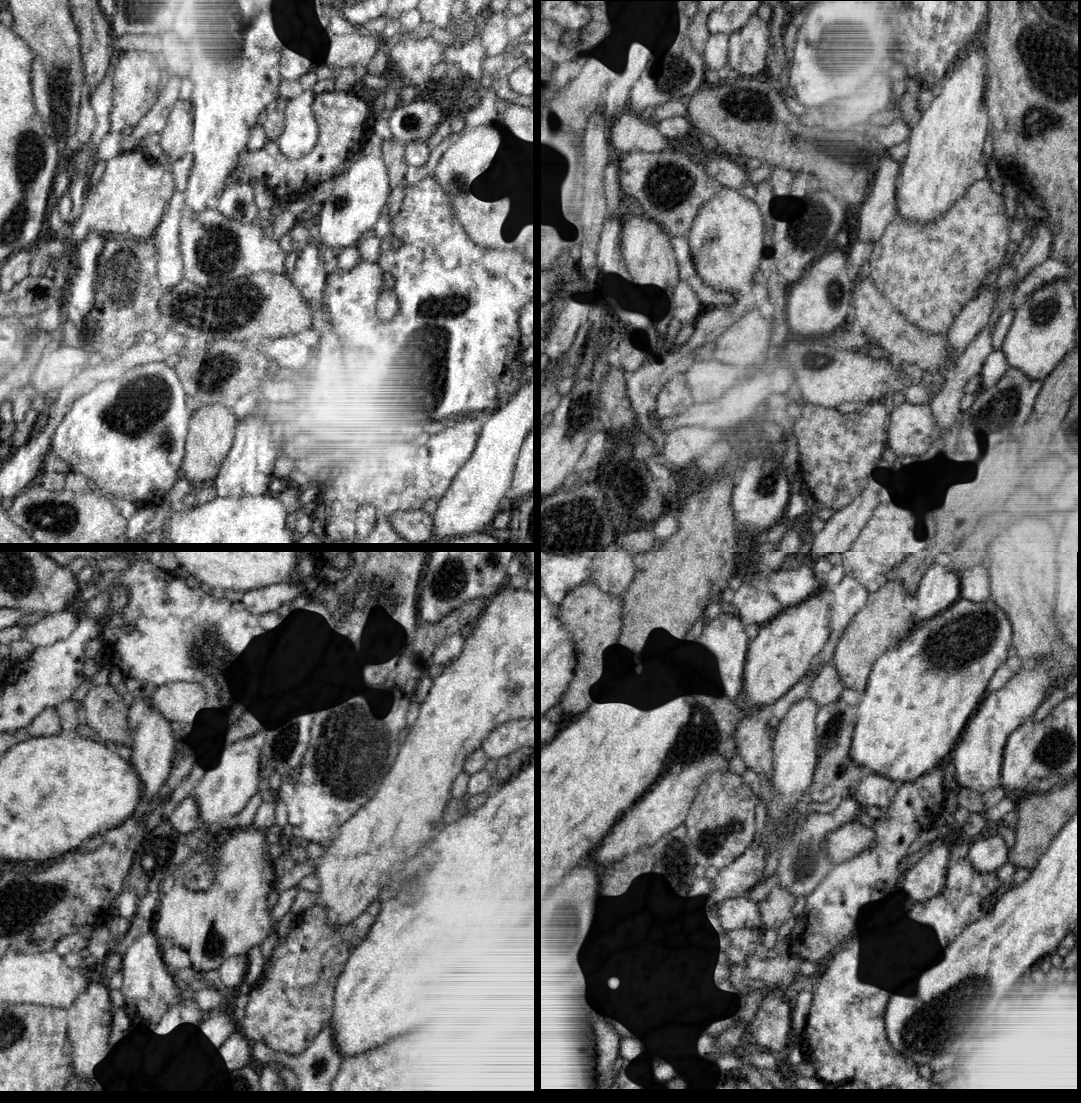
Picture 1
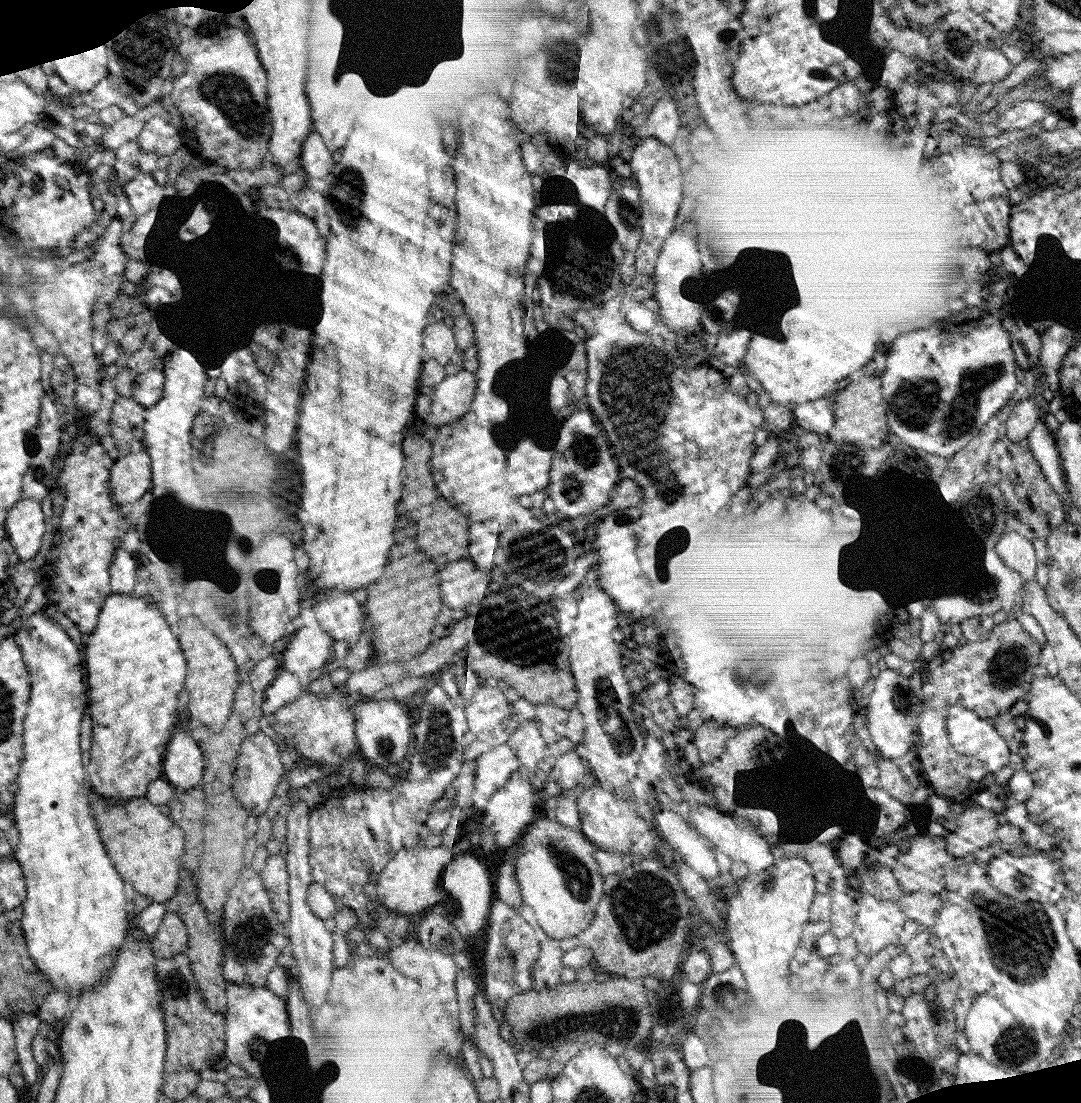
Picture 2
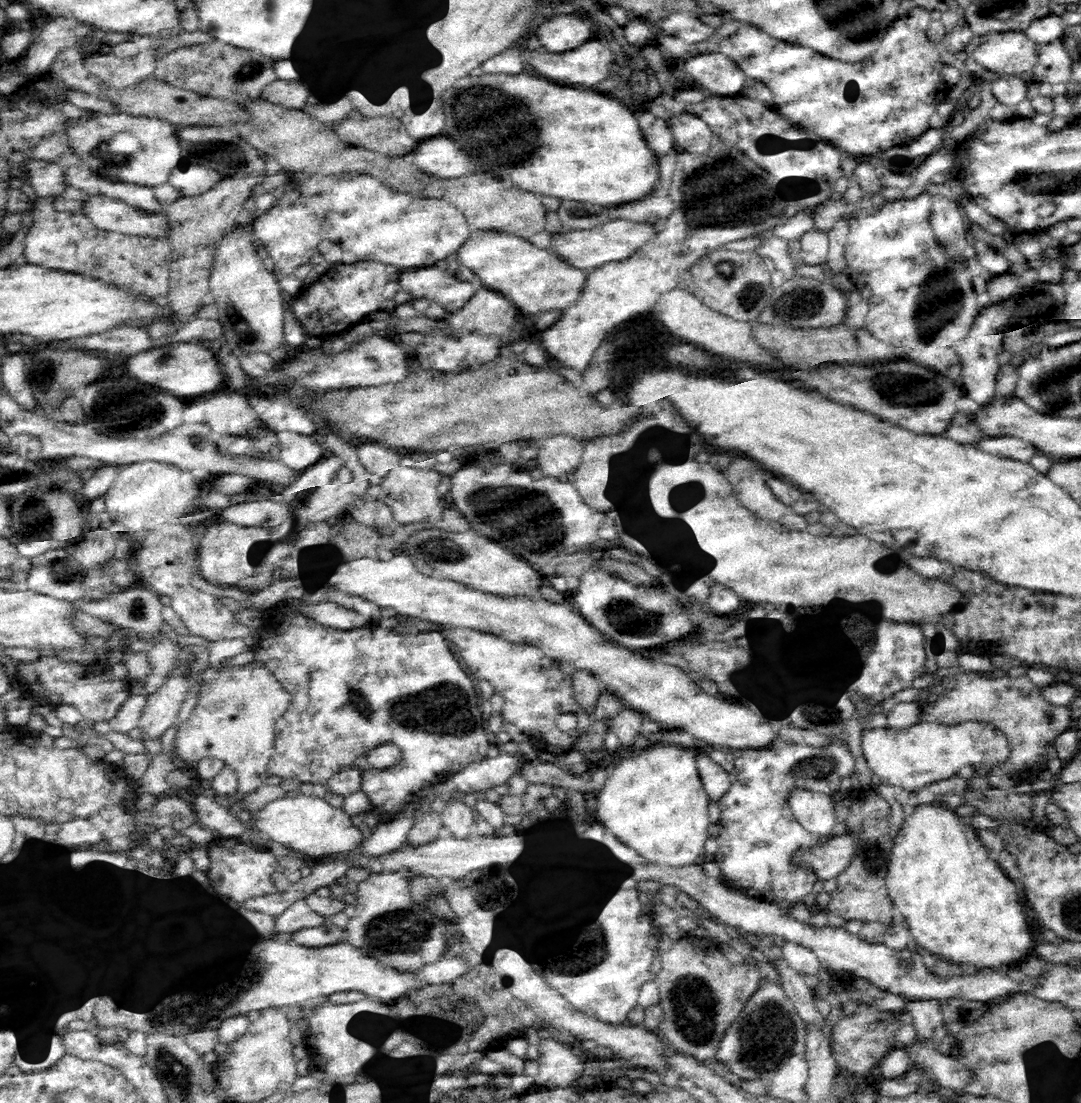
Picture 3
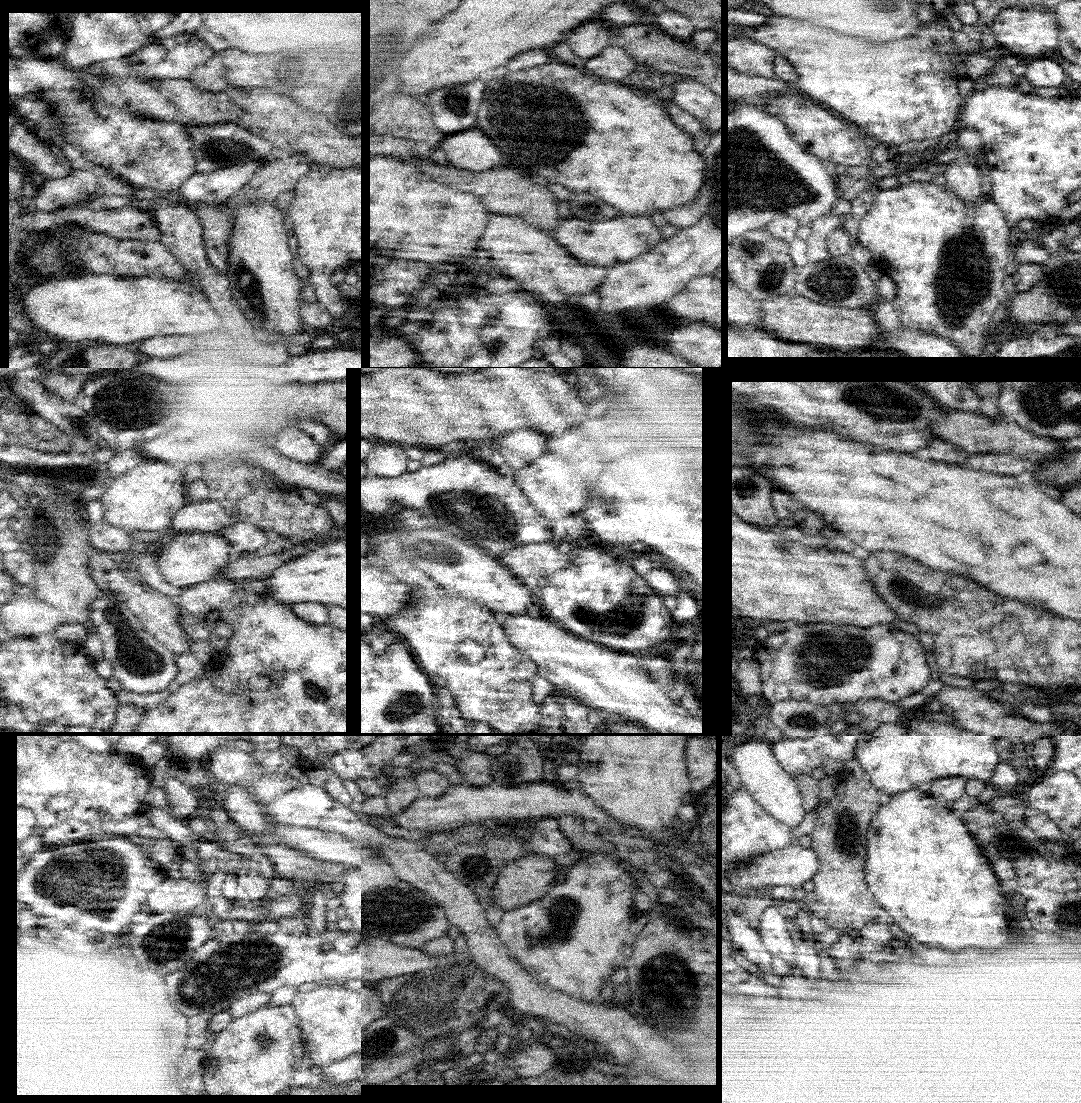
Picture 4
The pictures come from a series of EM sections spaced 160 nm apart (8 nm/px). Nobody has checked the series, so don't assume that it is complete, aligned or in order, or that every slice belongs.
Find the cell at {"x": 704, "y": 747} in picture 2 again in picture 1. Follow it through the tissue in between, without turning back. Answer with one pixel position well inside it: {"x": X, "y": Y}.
{"x": 547, "y": 249}

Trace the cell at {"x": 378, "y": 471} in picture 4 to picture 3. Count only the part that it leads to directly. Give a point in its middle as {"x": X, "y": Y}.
{"x": 380, "y": 462}

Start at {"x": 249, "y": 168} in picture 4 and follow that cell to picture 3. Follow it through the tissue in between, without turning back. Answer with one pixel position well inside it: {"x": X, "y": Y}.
{"x": 190, "y": 181}

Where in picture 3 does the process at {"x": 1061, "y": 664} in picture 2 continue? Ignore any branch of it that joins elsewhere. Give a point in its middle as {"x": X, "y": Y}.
{"x": 260, "y": 1062}

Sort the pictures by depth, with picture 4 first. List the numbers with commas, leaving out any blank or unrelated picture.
4, 3, 1, 2

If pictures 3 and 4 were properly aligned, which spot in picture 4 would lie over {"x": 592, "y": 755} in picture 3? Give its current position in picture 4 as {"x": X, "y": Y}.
{"x": 569, "y": 740}

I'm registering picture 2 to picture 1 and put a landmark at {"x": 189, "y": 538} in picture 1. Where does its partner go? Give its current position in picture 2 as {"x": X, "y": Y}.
{"x": 826, "y": 335}

